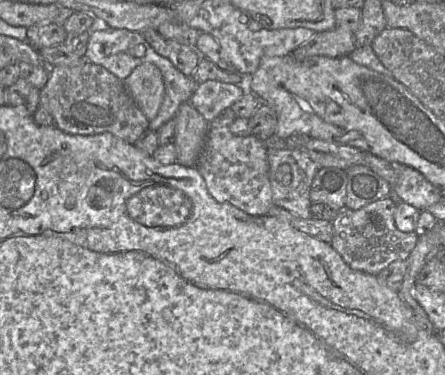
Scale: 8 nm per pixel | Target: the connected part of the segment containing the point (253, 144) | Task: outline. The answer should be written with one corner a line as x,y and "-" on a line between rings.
210,125
196,168
217,202
230,203
252,216
267,215
274,205
267,152
263,141
253,135
236,136
228,126

